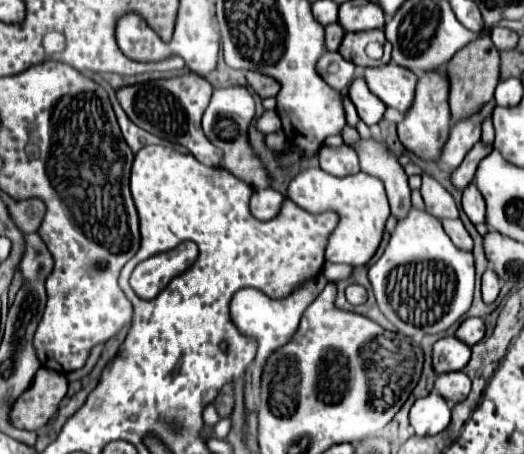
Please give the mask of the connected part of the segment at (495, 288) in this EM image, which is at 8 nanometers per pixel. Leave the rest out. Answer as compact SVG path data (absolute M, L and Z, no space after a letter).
M487 269L485 273L483 273L483 287L481 287L481 291L483 291L483 301L485 303L493 303L495 299L497 299L497 295L499 295L499 277L493 273L493 269Z

